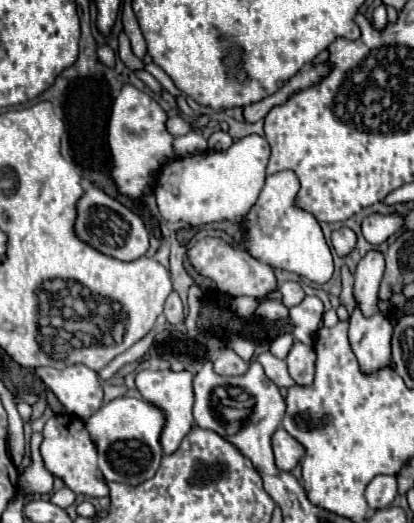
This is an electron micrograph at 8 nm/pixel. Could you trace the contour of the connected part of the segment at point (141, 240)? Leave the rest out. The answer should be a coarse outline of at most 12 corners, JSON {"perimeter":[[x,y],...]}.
{"perimeter":[[94,186],[78,202],[84,242],[118,260],[146,254],[142,218]]}

